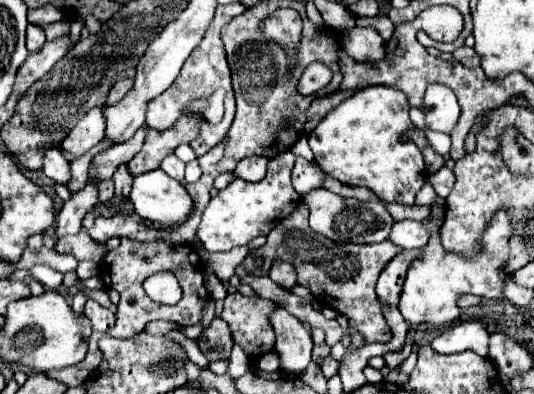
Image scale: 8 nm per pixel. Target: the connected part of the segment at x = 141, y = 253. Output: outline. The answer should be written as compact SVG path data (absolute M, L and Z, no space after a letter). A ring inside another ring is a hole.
M122 239L118 249L108 251L108 255L102 259L102 265L104 265L104 285L120 293L120 305L116 307L116 325L108 333L110 337L132 337L134 333L140 333L146 327L146 323L154 319L168 319L178 325L196 325L200 321L202 305L206 303L206 293L208 293L204 285L204 265L198 253L192 253L188 245L170 245L164 241L140 243L132 239ZM152 269L170 269L176 275L184 293L176 305L172 307L160 305L146 295L140 279L148 279Z

